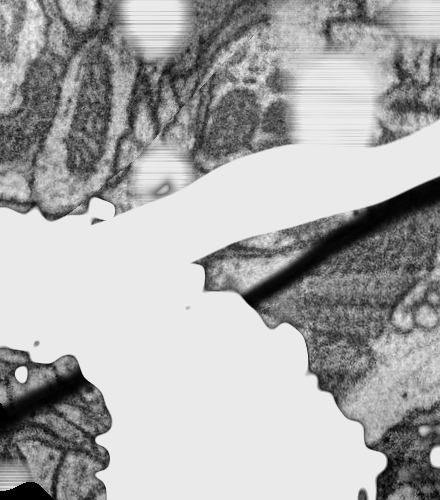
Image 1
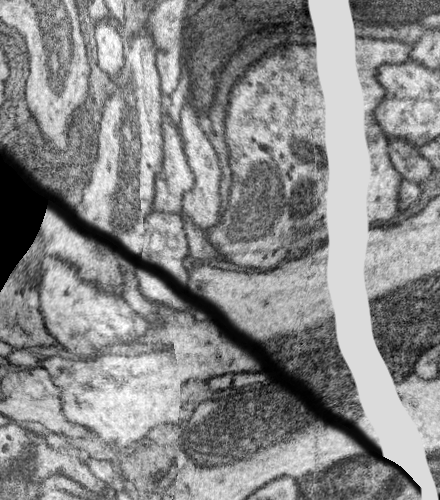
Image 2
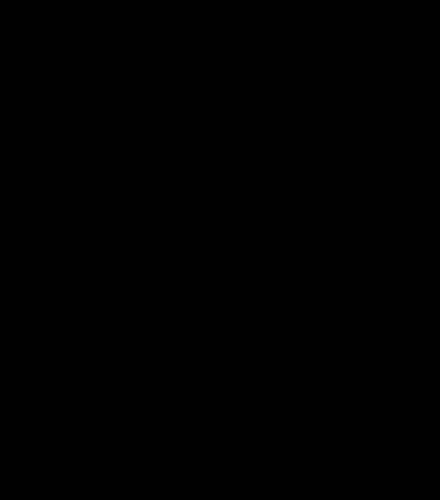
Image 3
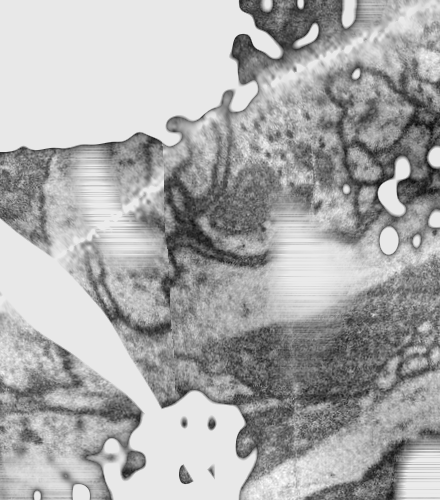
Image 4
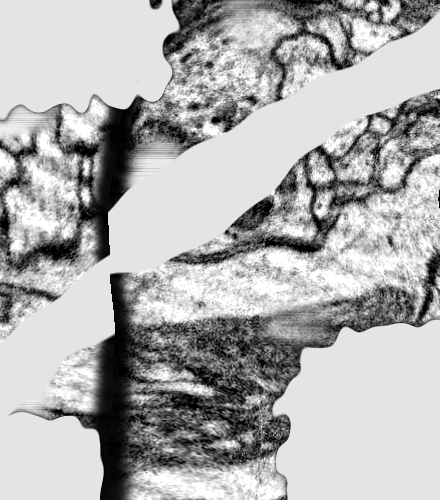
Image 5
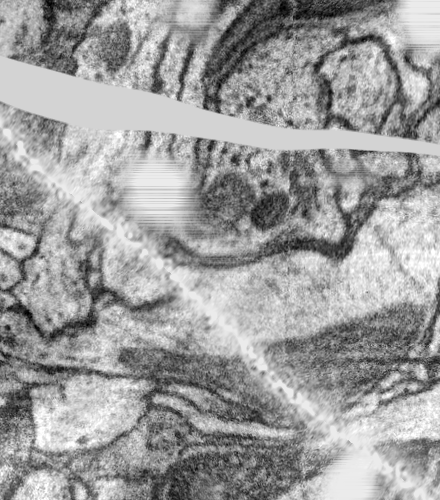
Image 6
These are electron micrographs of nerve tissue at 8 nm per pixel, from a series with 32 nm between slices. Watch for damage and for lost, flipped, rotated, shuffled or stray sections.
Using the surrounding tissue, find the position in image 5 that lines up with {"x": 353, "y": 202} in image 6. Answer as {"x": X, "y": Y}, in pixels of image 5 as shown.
{"x": 325, "y": 209}

